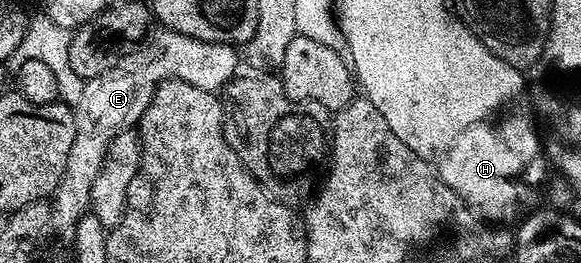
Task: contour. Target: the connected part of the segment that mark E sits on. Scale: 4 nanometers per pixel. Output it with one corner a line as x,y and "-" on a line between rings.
176,33
171,36
173,39
165,41
164,51
172,58
165,67
162,60
152,59
133,71
108,71
105,75
96,75
81,89
80,107
75,108
76,136
68,173
54,196
54,211
59,222
61,219
69,225
75,224
89,210
94,181
102,169
110,141
119,131
127,131
139,124
163,75
185,79
213,93
219,92
219,87
231,77
236,67
235,49
224,43
203,43
190,36
188,33

